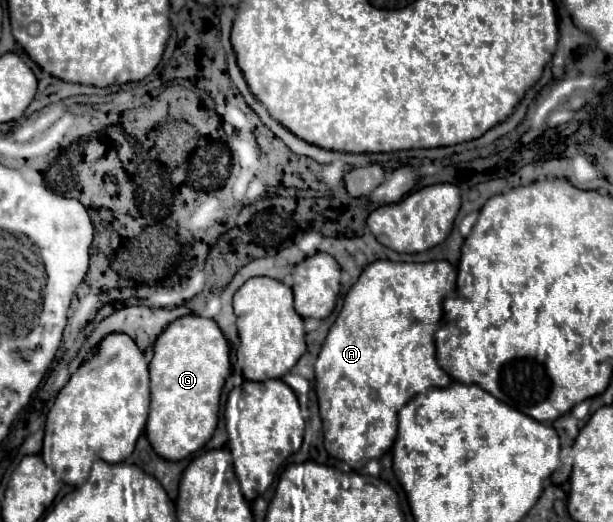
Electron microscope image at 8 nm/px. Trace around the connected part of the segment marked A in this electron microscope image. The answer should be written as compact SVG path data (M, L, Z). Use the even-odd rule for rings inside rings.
M377 260L361 272L357 284L345 296L343 308L333 322L321 354L315 362L314 390L318 400L325 448L333 458L359 470L367 460L381 458L399 434L399 413L415 394L427 388L445 388L451 378L435 360L435 332L443 318L443 300L457 294L457 270L445 260L425 264Z

